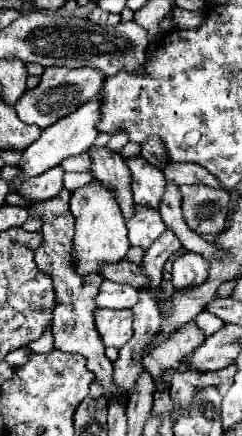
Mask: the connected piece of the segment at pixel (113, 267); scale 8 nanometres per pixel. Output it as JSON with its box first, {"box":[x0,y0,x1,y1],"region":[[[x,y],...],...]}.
{"box":[101,259,147,289],"region":[[[123,259],[123,263],[107,263],[107,267],[103,267],[101,271],[103,279],[115,281],[115,283],[127,283],[135,289],[141,289],[147,285],[147,277],[141,275],[139,265]]]}

